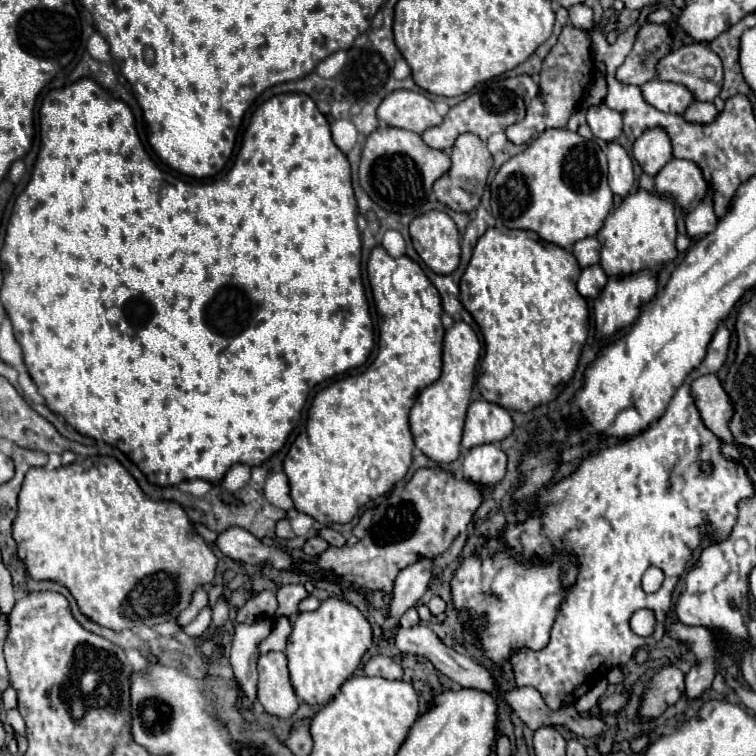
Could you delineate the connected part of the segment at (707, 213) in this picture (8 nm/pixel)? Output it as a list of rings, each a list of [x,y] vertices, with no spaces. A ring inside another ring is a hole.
[[[708,189],[704,199],[696,205],[696,209],[692,209],[686,215],[686,233],[690,239],[694,237],[702,237],[712,233],[712,229],[716,227],[718,217],[714,213],[714,203],[712,203],[712,191]]]

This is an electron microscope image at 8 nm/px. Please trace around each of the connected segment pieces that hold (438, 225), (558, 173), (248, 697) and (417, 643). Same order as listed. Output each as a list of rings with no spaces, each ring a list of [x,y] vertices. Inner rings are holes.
[[[428,211],[410,223],[410,237],[422,261],[440,275],[452,273],[460,263],[460,233],[442,211]]]
[[[546,129],[532,145],[498,169],[490,183],[492,213],[498,223],[510,229],[536,231],[544,241],[568,249],[576,241],[596,235],[604,223],[604,217],[612,211],[612,191],[608,187],[606,173],[606,155],[596,141],[588,141],[570,129]]]
[[[262,617],[252,625],[236,625],[236,633],[232,639],[230,663],[234,667],[234,677],[242,689],[242,705],[250,707],[256,699],[256,661],[260,657],[258,645],[262,639],[270,635],[274,629],[274,621]]]
[[[416,625],[416,627],[410,627],[410,629],[404,629],[404,627],[396,627],[396,633],[394,633],[394,643],[396,647],[402,651],[402,653],[412,653],[412,655],[424,655],[426,659],[432,661],[432,665],[446,677],[450,677],[452,681],[456,681],[458,685],[462,687],[474,687],[474,689],[480,689],[480,691],[488,691],[488,693],[498,693],[500,689],[494,685],[494,679],[490,675],[488,669],[484,669],[484,665],[480,663],[474,663],[470,657],[466,655],[460,655],[456,653],[452,647],[444,645],[438,635],[424,627],[424,625]]]

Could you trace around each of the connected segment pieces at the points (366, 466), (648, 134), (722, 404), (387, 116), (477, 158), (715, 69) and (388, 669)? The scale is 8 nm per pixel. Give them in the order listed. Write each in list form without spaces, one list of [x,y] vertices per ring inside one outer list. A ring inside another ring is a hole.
[[[378,245],[372,249],[368,261],[368,279],[376,301],[376,311],[380,315],[378,357],[364,373],[340,379],[314,397],[308,411],[306,433],[298,435],[298,439],[292,443],[283,464],[283,472],[290,481],[294,507],[323,525],[350,523],[362,505],[366,505],[374,497],[386,495],[400,479],[404,479],[412,463],[414,449],[414,439],[408,425],[408,411],[414,405],[418,391],[434,383],[442,373],[442,301],[422,267],[406,255],[398,259],[390,257]],[[372,467],[376,467],[378,471],[370,475]]]
[[[652,127],[644,131],[634,141],[632,153],[634,153],[634,159],[648,175],[656,175],[674,157],[670,137],[662,127]]]
[[[716,375],[698,377],[692,383],[692,395],[696,397],[696,405],[704,425],[724,443],[736,445],[732,431],[728,429],[732,419],[732,401],[724,391],[722,381]]]
[[[392,91],[378,107],[378,121],[390,127],[424,133],[428,127],[440,125],[442,117],[436,113],[434,103],[422,93]]]
[[[462,133],[454,147],[452,147],[452,167],[446,175],[442,175],[436,183],[434,183],[434,193],[438,197],[440,203],[444,203],[446,207],[450,207],[452,211],[464,211],[470,213],[472,209],[478,207],[482,191],[486,187],[486,177],[488,171],[492,169],[492,155],[486,149],[486,143],[480,141],[480,137],[476,137],[474,133]]]
[[[690,43],[670,51],[656,69],[658,79],[688,87],[696,101],[714,101],[722,89],[722,61],[706,43]]]
[[[376,655],[372,657],[366,667],[364,667],[364,673],[366,675],[380,675],[384,679],[402,679],[402,667],[392,659],[392,657],[386,657],[386,655]]]

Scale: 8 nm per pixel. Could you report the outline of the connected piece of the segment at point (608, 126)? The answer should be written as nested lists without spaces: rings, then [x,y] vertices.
[[[604,103],[588,109],[588,127],[592,133],[604,141],[616,141],[622,135],[622,117]]]

